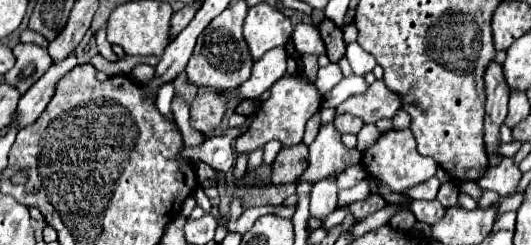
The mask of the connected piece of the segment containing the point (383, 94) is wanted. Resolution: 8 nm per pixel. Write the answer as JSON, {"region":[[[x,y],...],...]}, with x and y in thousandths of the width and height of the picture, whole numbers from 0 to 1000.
{"region":[[[708,327],[704,343],[693,351],[685,384],[659,392],[648,408],[633,449],[640,457],[659,457],[682,482],[685,506],[706,506],[719,482],[738,482],[746,449],[755,437],[751,388],[727,359],[723,327]]]}

